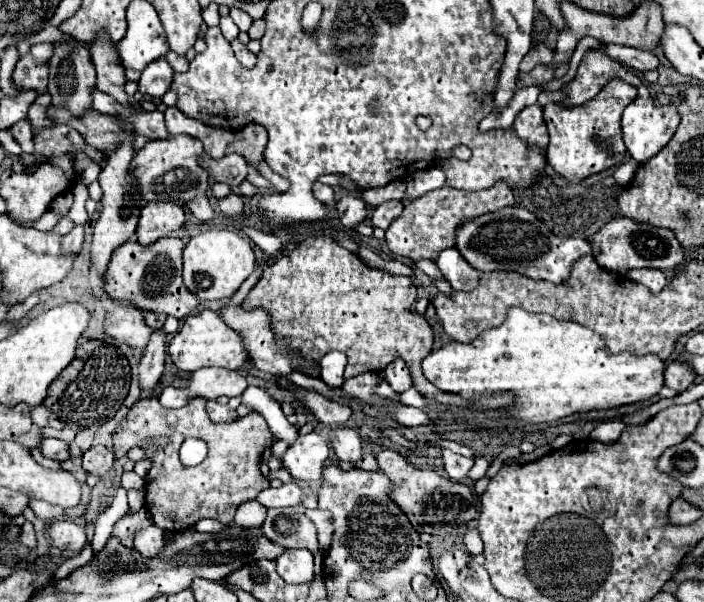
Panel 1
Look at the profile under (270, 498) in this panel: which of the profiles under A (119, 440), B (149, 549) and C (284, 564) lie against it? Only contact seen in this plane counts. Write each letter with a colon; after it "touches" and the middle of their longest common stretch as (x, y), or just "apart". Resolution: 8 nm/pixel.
A: touches (260, 491)
B: apart
C: apart

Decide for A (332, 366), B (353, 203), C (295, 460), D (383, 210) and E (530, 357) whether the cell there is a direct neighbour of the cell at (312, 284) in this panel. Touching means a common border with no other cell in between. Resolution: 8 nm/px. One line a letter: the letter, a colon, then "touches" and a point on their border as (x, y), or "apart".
A: touches (329, 352)
B: apart
C: apart
D: apart
E: touches (424, 359)

